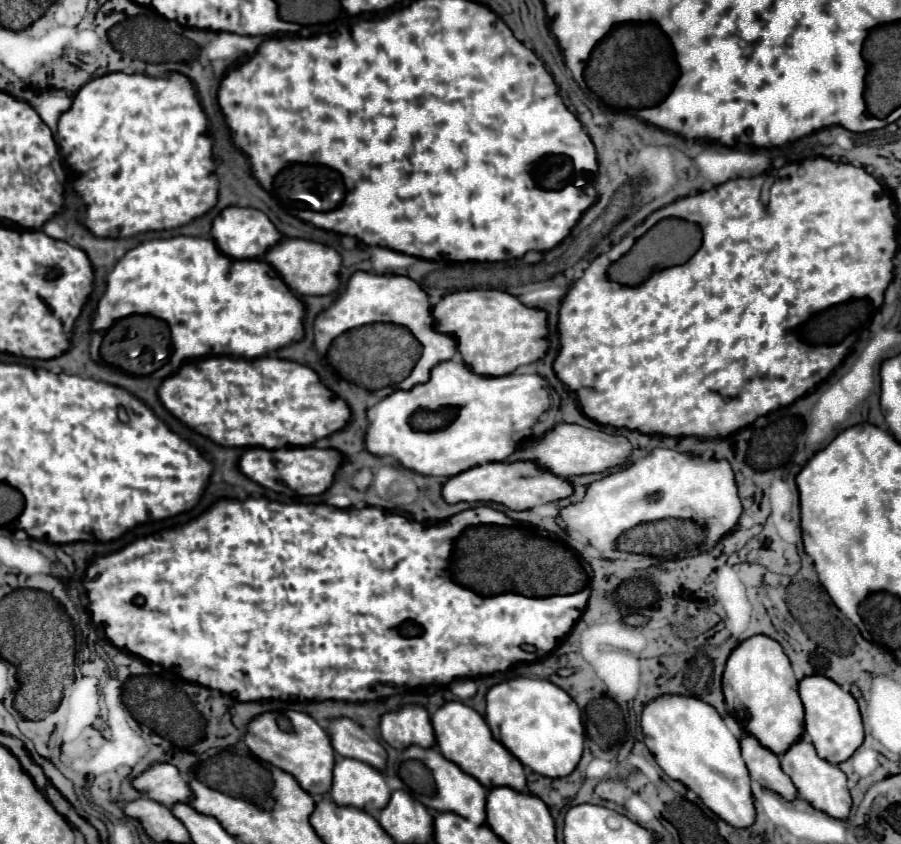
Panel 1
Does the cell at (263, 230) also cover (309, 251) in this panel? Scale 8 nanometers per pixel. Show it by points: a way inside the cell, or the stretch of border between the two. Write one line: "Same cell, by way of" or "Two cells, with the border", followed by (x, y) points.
Two cells, with the border (262, 259), (262, 257), (265, 255), (265, 252), (267, 252), (269, 248), (275, 246), (275, 244), (277, 244), (277, 242), (280, 242), (283, 238)

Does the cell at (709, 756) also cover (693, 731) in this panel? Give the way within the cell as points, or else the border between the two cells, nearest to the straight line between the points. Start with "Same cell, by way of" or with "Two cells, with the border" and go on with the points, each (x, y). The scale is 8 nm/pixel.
Same cell, by way of (699, 744)

